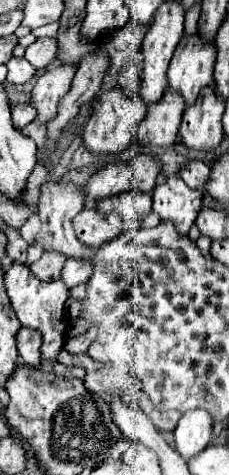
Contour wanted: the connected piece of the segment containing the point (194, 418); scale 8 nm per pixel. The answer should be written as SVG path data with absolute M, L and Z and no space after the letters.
M190 409L184 413L178 421L178 427L174 429L174 443L176 451L190 459L198 455L212 437L212 417L204 413L204 409Z

